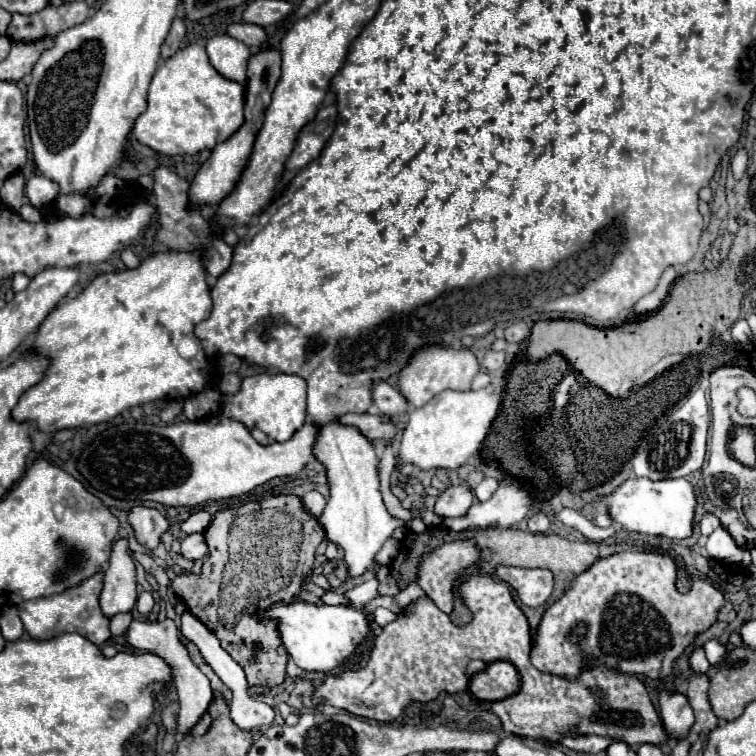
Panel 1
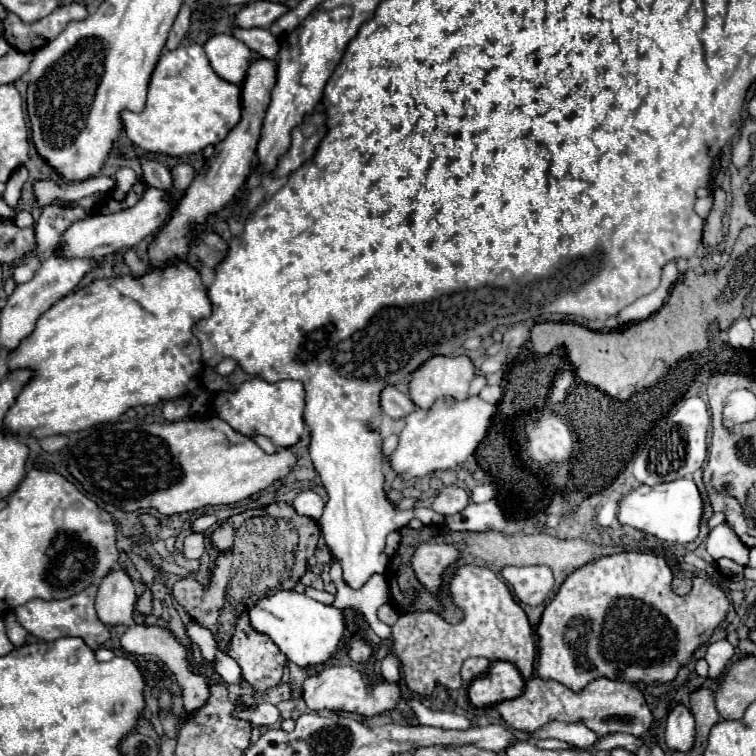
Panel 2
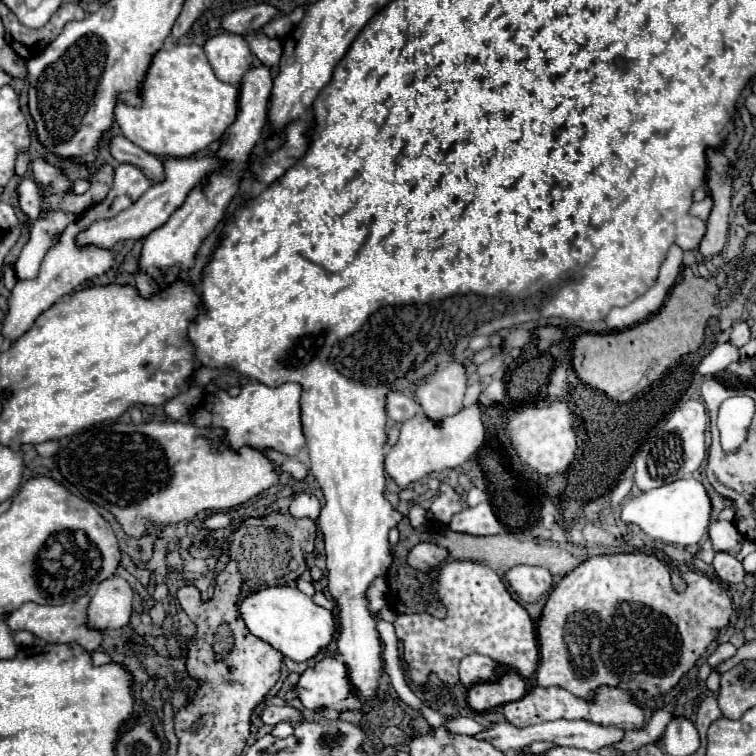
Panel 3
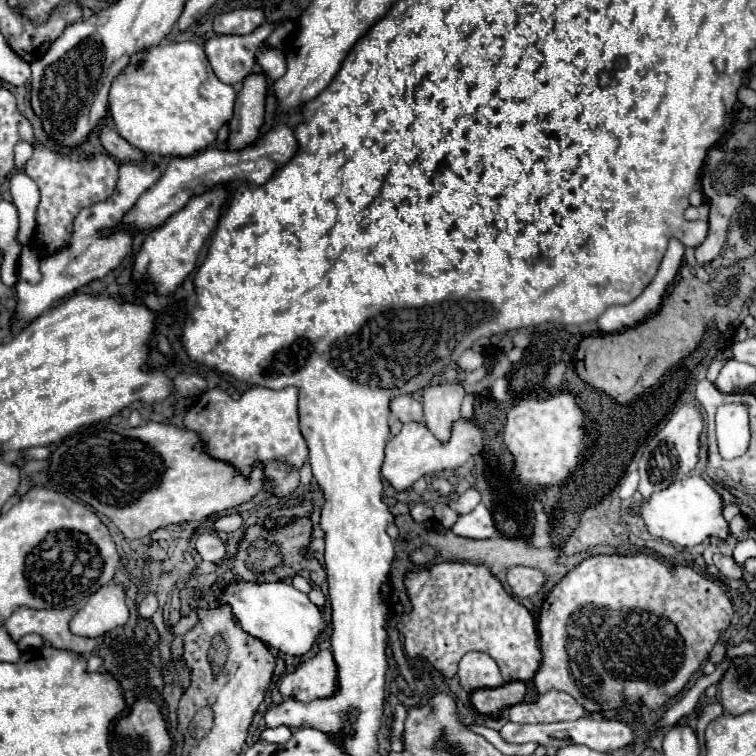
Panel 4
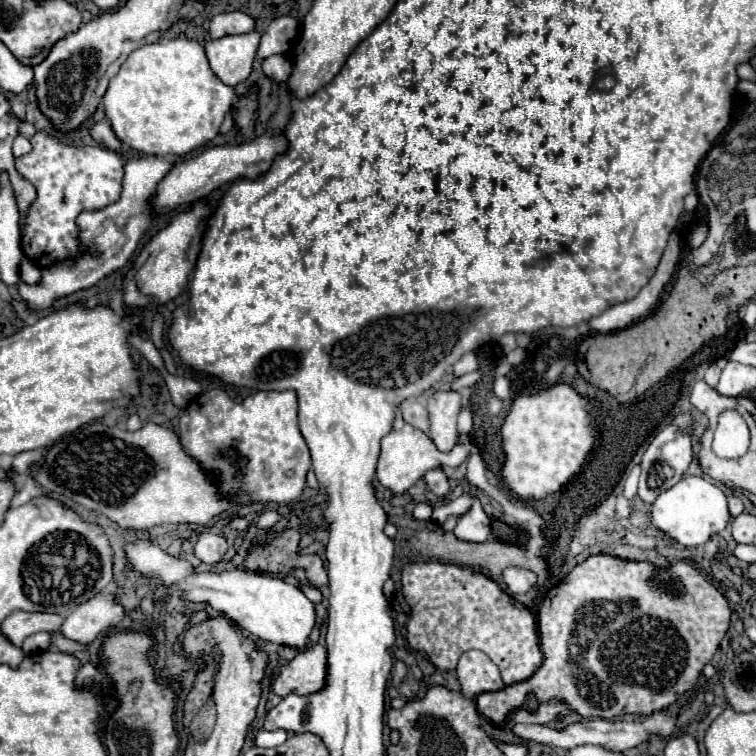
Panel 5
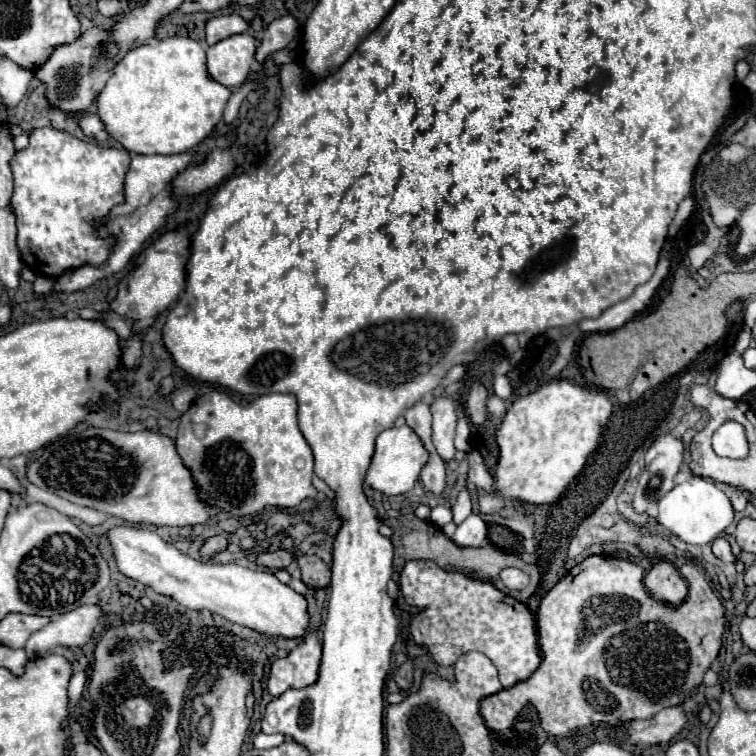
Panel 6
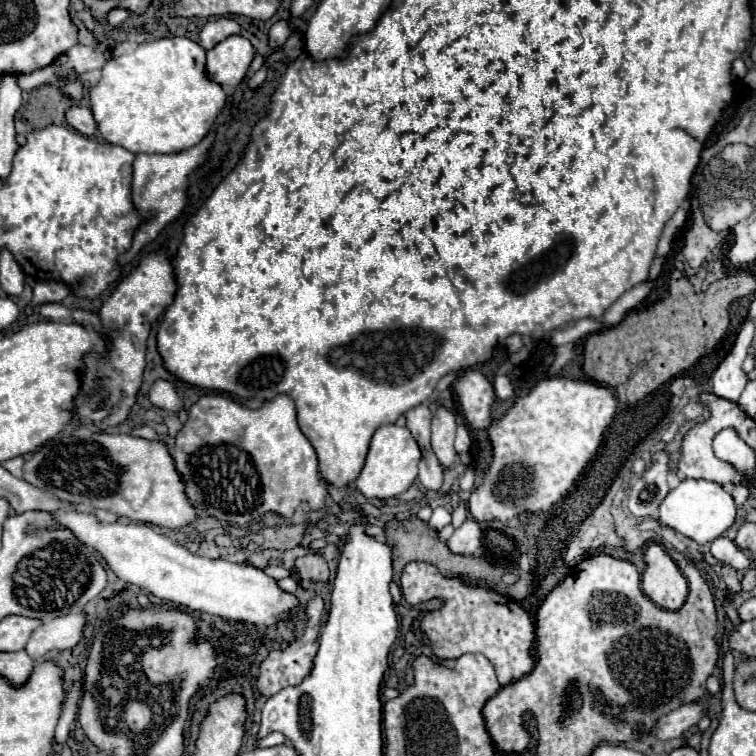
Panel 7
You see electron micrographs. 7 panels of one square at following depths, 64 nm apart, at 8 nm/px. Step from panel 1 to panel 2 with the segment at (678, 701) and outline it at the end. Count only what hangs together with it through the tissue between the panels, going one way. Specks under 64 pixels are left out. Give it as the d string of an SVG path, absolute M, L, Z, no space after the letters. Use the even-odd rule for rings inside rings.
M682 702L666 716L666 744L670 750L688 750L694 744L694 716Z

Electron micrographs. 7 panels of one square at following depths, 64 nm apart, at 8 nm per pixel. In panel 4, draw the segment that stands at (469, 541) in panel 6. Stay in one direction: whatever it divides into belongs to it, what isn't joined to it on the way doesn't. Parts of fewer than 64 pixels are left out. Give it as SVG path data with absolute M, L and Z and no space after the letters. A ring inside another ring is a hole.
M478 504L468 514L460 514L458 520L456 520L456 524L452 526L452 532L456 532L458 536L476 538L476 540L496 538L500 534L500 530L494 524L492 512L484 504Z

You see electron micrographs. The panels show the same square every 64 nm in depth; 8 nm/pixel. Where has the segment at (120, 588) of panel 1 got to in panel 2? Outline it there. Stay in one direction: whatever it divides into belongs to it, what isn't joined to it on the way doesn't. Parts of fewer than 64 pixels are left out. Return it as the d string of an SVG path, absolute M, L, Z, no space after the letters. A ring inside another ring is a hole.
M124 568L110 570L100 582L96 596L98 618L108 626L130 624L136 604L134 584Z

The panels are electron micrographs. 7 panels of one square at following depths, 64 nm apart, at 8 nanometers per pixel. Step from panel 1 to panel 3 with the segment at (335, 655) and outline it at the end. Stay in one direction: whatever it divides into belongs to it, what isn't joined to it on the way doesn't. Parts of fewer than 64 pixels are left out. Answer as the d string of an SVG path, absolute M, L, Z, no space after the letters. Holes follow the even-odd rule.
M274 586L258 590L256 594L250 594L246 600L242 600L240 612L254 636L266 640L294 662L306 662L308 658L318 656L336 640L338 624L334 612L314 604L314 600L304 596L296 586Z

